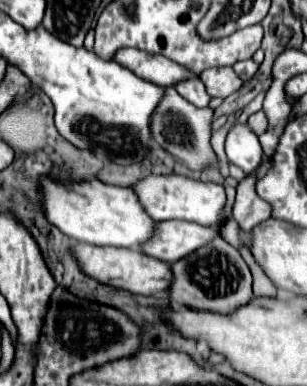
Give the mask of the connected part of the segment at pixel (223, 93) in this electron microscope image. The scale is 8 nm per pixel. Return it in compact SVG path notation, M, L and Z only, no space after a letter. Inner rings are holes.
M215 67L215 69L207 69L199 75L199 79L205 83L205 89L209 93L209 97L229 97L231 93L235 93L243 81L235 75L235 71L231 67Z

